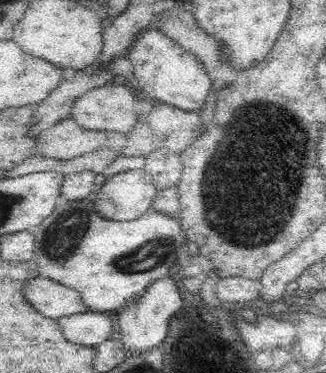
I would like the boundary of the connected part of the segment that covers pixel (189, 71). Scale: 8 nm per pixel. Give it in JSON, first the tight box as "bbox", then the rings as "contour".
{"bbox":[126,29,213,111],"contour":[[[149,29],[142,37],[134,39],[133,47],[126,55],[133,65],[132,79],[143,104],[158,100],[185,111],[201,110],[213,83],[198,57],[185,51],[159,29]]]}

